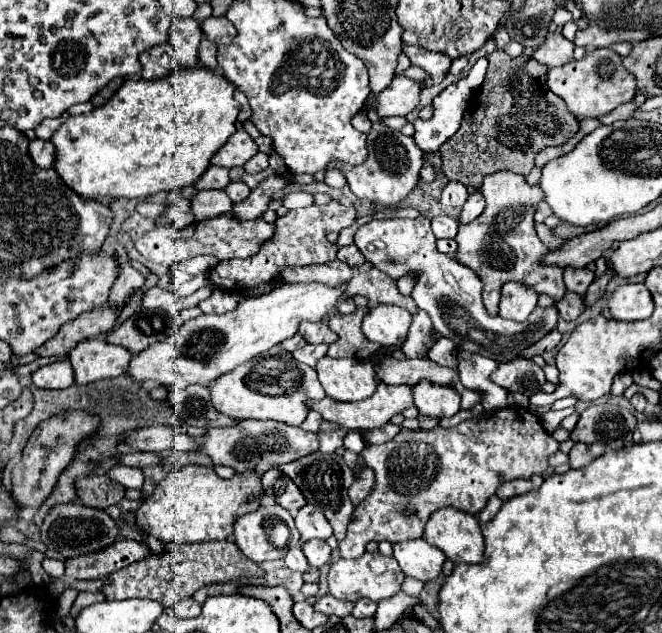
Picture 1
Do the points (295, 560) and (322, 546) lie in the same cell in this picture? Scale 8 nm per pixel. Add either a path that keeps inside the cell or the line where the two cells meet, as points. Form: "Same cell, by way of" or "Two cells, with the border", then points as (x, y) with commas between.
Two cells, with the border (300, 545), (311, 568)

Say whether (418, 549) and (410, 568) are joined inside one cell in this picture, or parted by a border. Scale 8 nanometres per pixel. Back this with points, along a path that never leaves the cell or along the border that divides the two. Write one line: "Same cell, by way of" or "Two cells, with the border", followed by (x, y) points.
Same cell, by way of (410, 556)

